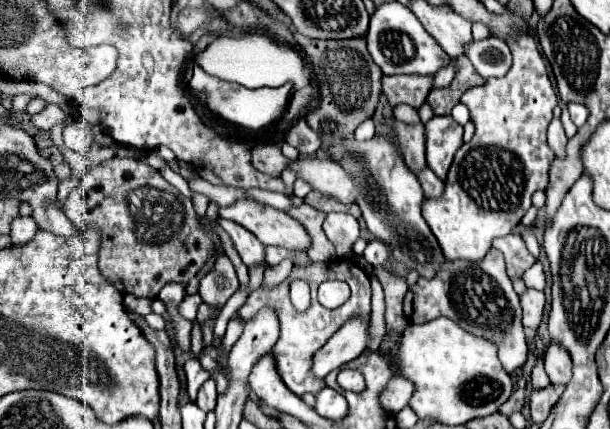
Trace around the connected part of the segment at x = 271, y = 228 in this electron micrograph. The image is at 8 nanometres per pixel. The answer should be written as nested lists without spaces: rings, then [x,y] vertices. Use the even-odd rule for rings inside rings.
[[[236,200],[232,206],[220,208],[218,216],[234,220],[248,228],[264,246],[282,246],[288,250],[308,250],[310,236],[300,222],[286,212],[272,206],[258,204],[254,200]]]

